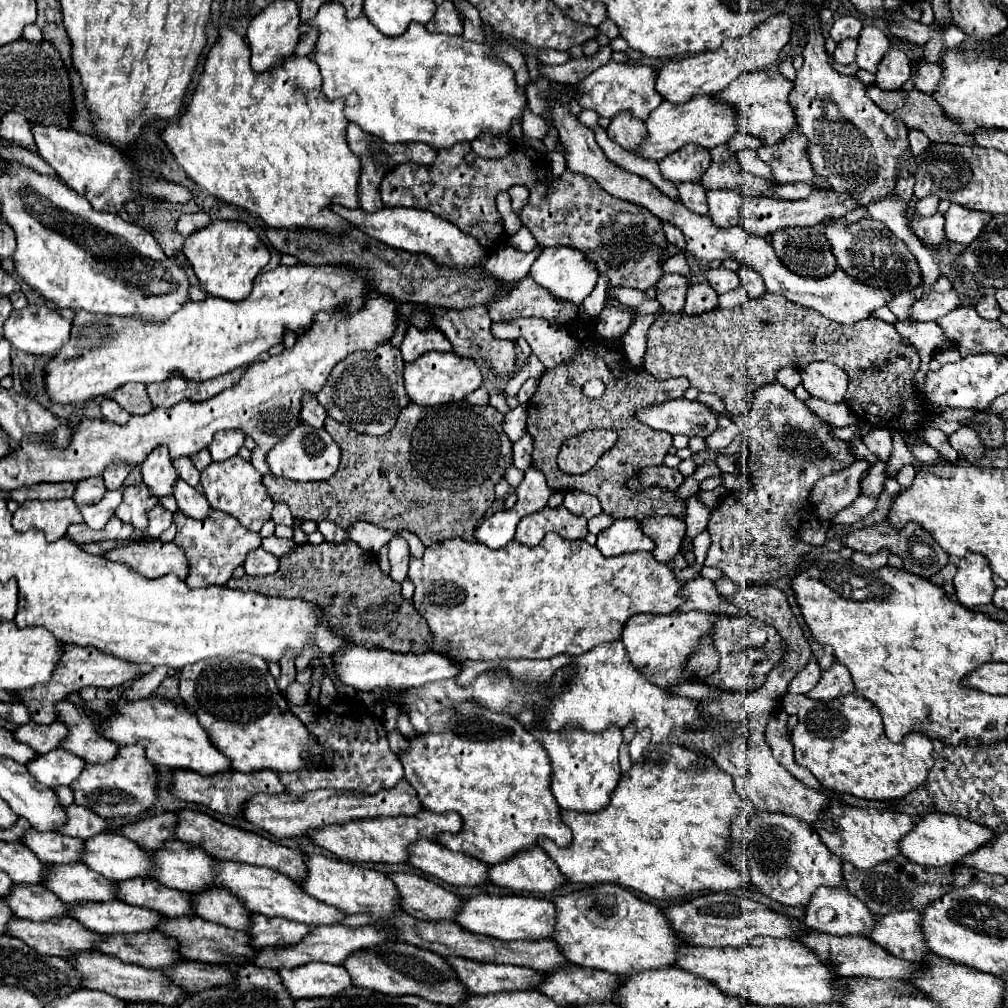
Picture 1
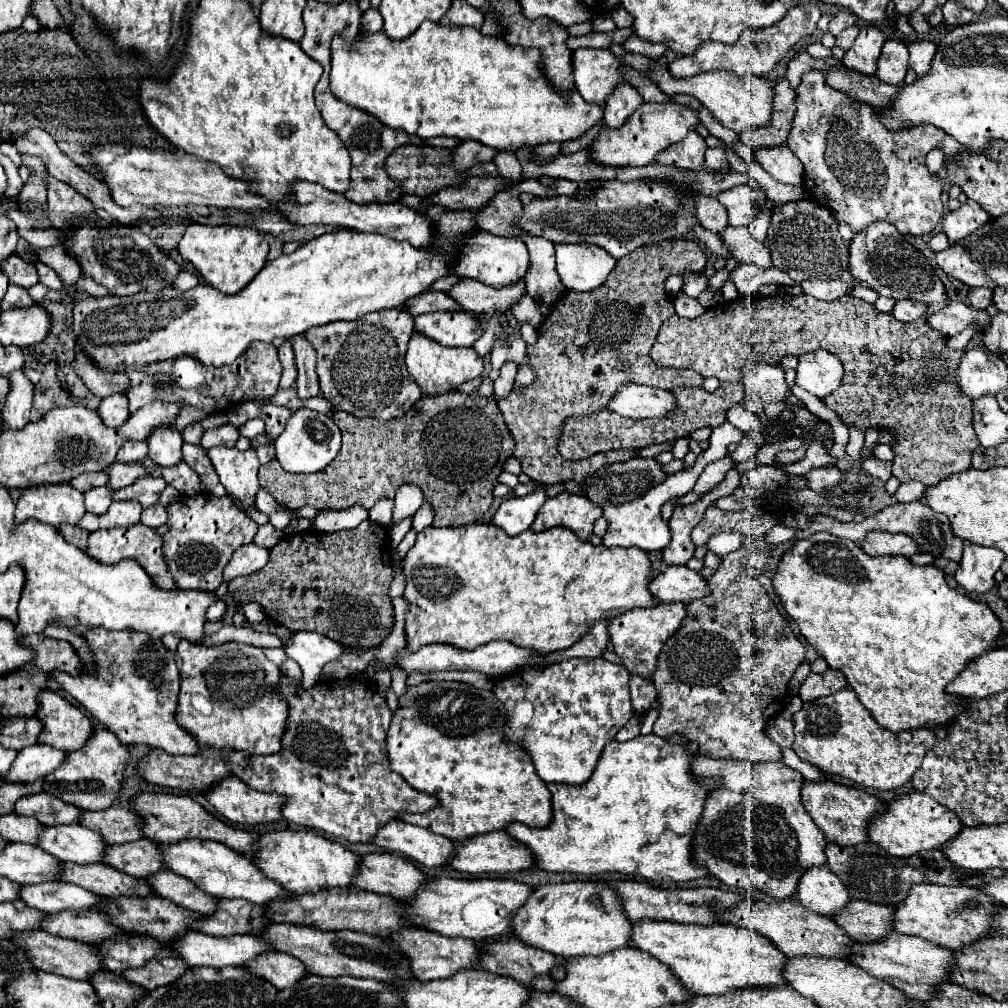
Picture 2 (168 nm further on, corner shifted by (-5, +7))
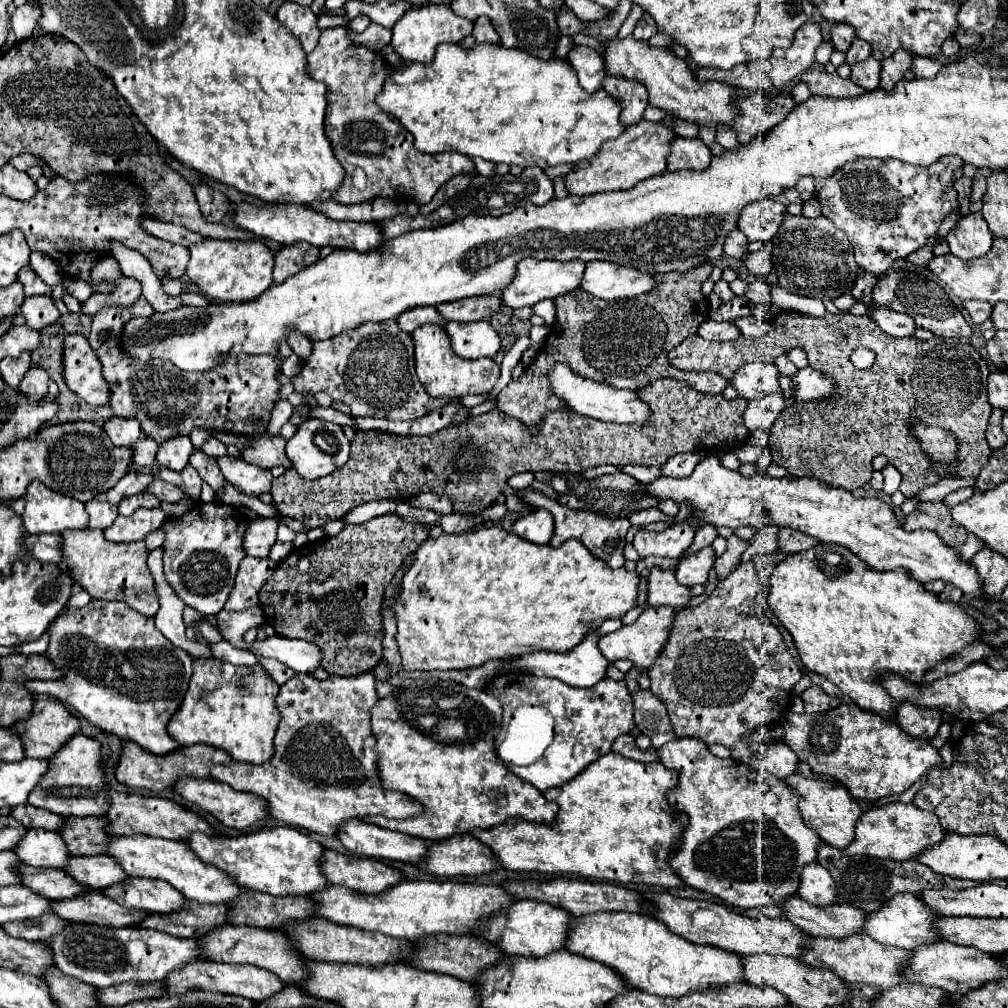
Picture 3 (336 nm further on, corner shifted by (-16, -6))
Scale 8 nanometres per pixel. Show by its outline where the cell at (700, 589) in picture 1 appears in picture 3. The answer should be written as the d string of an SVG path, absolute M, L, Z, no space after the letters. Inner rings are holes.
M652 569L650 581L648 581L648 603L650 607L660 607L660 605L670 605L676 609L682 609L690 601L690 587L684 587L676 581L674 571L666 569Z

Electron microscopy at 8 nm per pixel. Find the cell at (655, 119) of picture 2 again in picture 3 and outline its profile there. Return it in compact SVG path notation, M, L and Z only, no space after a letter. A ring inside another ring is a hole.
M640 121L628 127L620 137L604 143L600 147L600 153L596 153L596 157L590 157L588 161L580 161L580 165L574 165L574 169L566 175L566 187L570 195L590 195L590 193L632 189L638 181L644 181L648 177L666 171L666 159L672 151L670 147L674 139L676 133L670 127L664 127L662 123Z

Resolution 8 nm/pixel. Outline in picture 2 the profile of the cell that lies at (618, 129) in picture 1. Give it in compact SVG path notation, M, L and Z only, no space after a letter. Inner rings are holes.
M629 82L619 84L617 92L613 92L609 100L605 100L605 116L603 116L605 124L609 128L619 128L633 114L633 110L641 106L641 102L643 102L641 94Z

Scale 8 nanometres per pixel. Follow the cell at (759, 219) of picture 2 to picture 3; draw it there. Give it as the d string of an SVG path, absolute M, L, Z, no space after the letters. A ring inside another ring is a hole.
M760 249L756 253L750 253L746 259L746 267L756 273L758 277L764 277L766 273L772 271L772 255L770 249Z

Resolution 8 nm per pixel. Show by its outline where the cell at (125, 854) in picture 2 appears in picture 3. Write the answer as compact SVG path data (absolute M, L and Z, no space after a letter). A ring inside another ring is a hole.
M108 855L76 857L68 863L68 869L64 871L76 877L76 881L82 881L82 885L94 889L106 889L116 883L124 883L128 879L128 873L120 867L120 863Z

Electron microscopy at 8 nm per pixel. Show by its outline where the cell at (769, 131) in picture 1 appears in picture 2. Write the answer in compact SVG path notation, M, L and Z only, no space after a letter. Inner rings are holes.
M657 58L653 62L653 66L647 70L645 74L665 96L673 96L673 94L687 94L697 98L709 112L713 118L717 118L717 122L721 122L725 128L741 134L749 128L759 128L759 126L767 126L769 124L769 114L771 114L771 106L773 106L773 80L763 80L757 76L733 76L733 72L703 72L697 74L693 78L685 78L685 80L677 80L671 76L671 72L667 70L667 60L665 58Z

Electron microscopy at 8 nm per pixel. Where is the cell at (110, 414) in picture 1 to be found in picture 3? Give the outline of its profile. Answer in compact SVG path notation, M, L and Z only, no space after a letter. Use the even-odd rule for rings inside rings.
M110 417L104 423L104 431L112 439L114 445L126 445L134 447L142 439L140 423L136 419L126 419L126 417Z

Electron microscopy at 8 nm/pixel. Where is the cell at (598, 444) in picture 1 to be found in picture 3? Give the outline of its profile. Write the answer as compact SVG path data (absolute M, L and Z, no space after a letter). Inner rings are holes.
M658 379L654 383L648 383L644 389L638 391L638 395L644 401L650 401L652 405L652 421L648 425L608 425L604 421L596 421L590 417L580 417L578 413L572 413L572 409L552 411L544 417L544 423L540 429L546 429L544 433L528 431L520 421L514 417L502 415L498 409L488 411L478 417L466 417L462 423L448 425L432 435L394 435L384 433L378 429L372 431L356 431L352 439L352 451L346 465L330 473L328 477L322 477L320 481L304 481L296 475L296 471L290 467L280 477L272 481L272 497L282 515L294 517L306 525L306 529L322 527L326 521L340 519L342 515L350 513L354 507L368 503L368 501L380 501L380 499L412 499L420 493L432 491L436 495L446 495L452 501L454 513L460 515L480 515L484 509L492 507L506 487L506 481L514 473L522 471L572 471L582 473L586 469L598 467L598 465L664 465L666 459L684 453L684 451L724 451L724 449L738 449L746 443L748 429L742 423L742 413L746 409L746 401L742 397L734 401L726 401L722 395L718 397L706 397L702 393L696 393L694 389L688 389L684 381L676 379ZM470 445L474 445L482 457L484 465L478 473L470 473Z

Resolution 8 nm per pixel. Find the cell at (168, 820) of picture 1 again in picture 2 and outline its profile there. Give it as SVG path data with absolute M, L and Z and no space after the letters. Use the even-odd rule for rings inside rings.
M119 800L113 802L107 810L83 812L79 824L99 832L107 844L125 844L143 836L141 818L137 818L133 810L129 810L129 806Z

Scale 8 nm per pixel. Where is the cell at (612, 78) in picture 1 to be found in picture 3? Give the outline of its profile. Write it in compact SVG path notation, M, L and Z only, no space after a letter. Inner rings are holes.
M578 45L568 53L568 61L576 71L580 85L586 93L596 93L602 89L606 69L604 69L604 59L594 49Z

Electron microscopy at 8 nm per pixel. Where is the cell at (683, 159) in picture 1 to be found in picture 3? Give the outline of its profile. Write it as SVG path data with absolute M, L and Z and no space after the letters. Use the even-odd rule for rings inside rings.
M676 137L668 157L668 171L702 171L710 165L712 153L700 139Z

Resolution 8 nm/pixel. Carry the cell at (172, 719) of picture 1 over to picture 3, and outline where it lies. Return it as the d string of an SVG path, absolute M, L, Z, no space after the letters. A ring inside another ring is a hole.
M92 599L86 607L70 609L52 623L50 647L46 655L54 661L58 669L62 669L64 677L54 681L26 681L26 687L32 693L44 693L66 703L82 717L86 717L94 727L112 733L122 741L134 741L154 755L168 755L180 749L180 745L168 733L168 723L184 701L184 693L192 677L194 657L184 649L174 647L154 627L152 617L144 617L142 613L136 613L132 607L120 601Z

